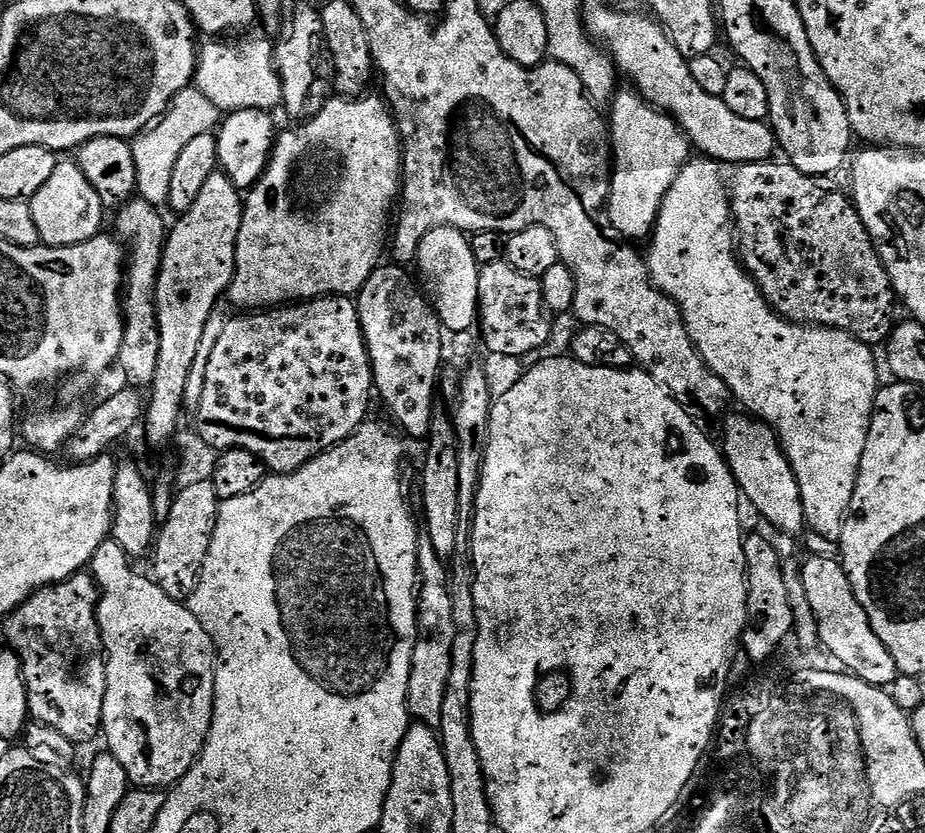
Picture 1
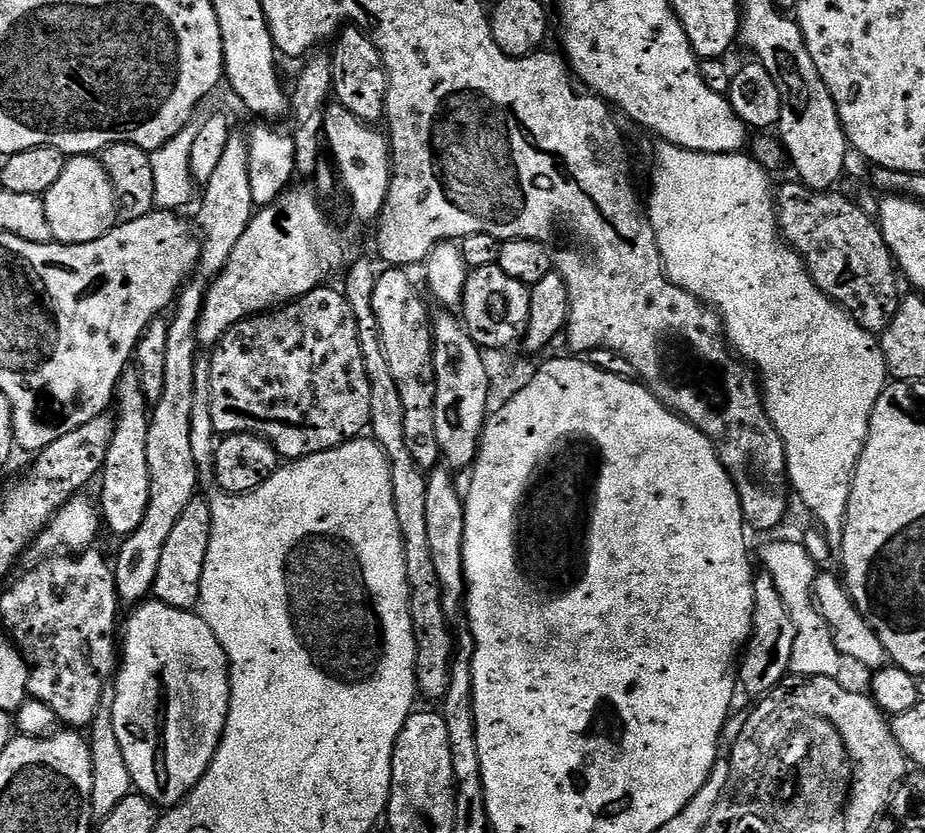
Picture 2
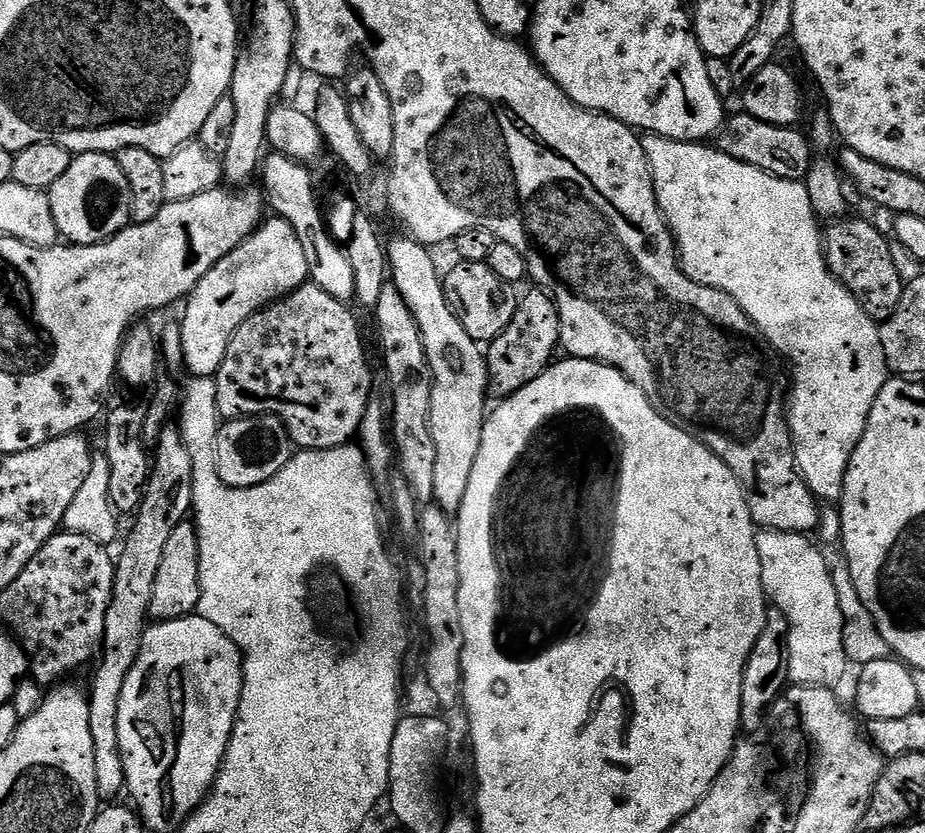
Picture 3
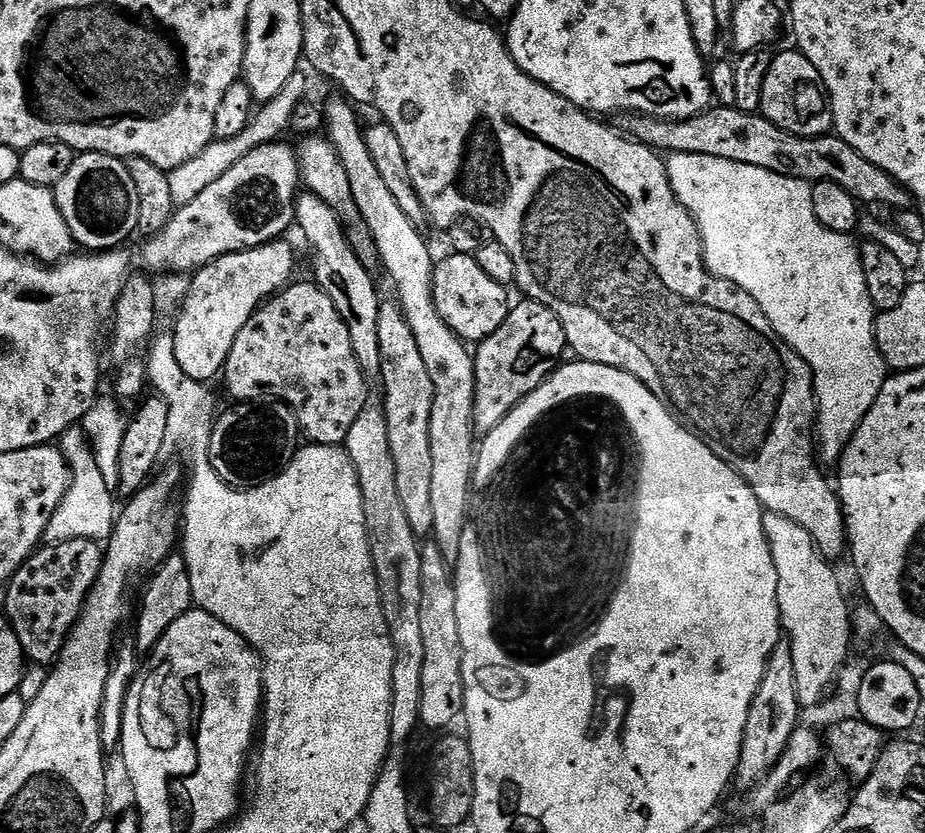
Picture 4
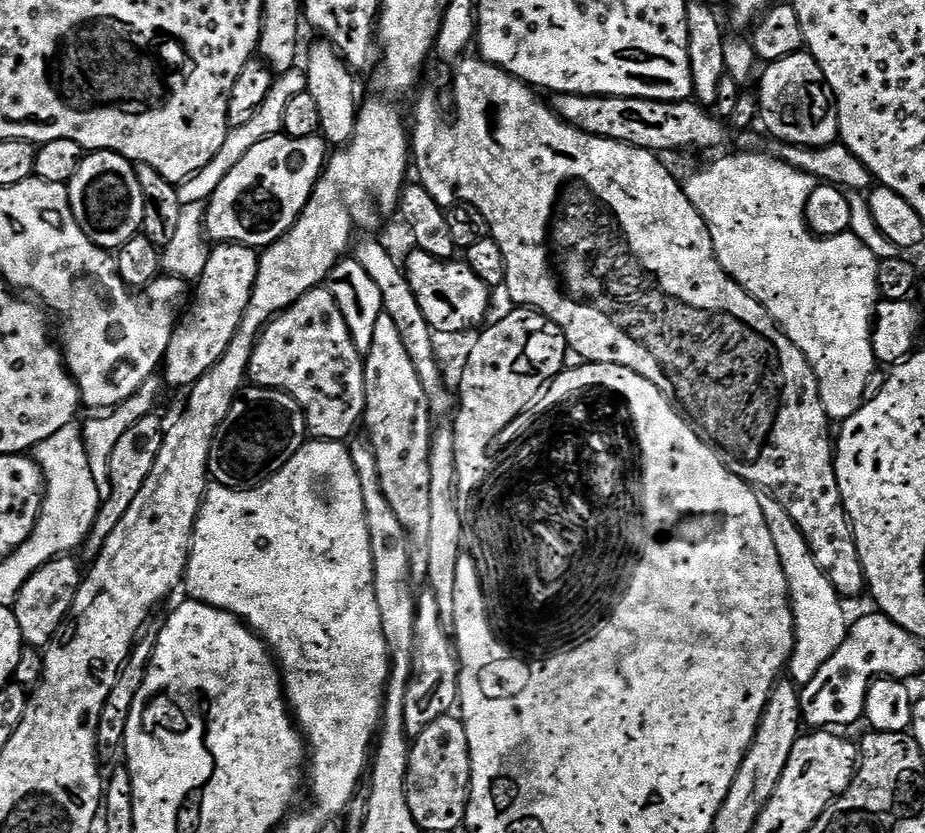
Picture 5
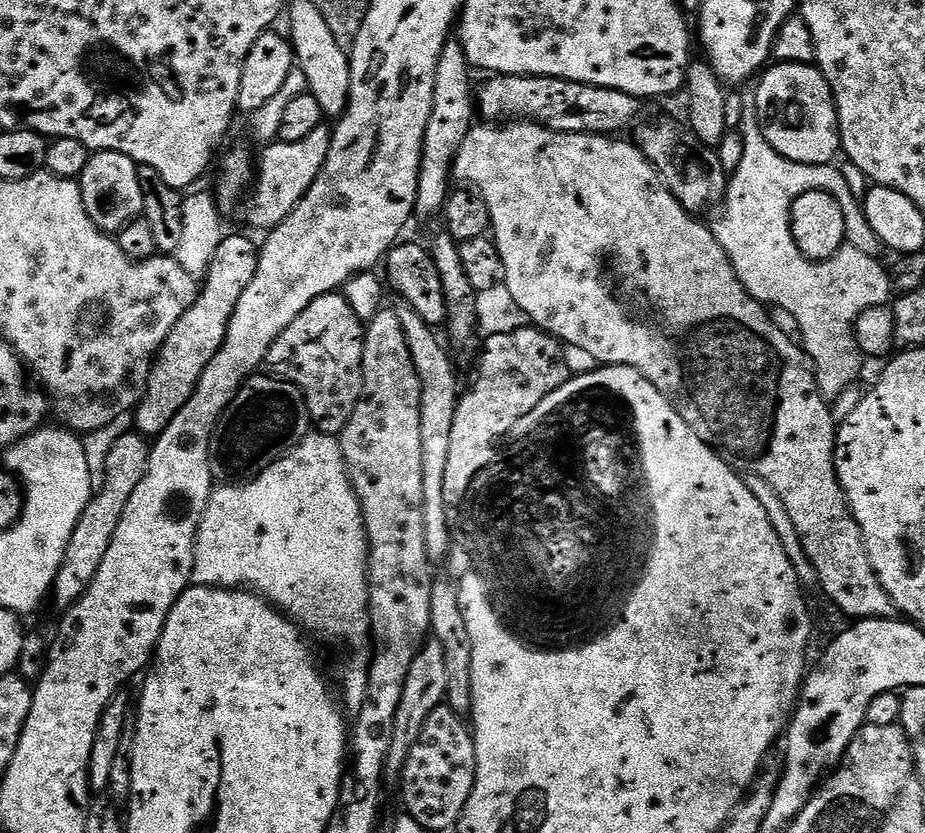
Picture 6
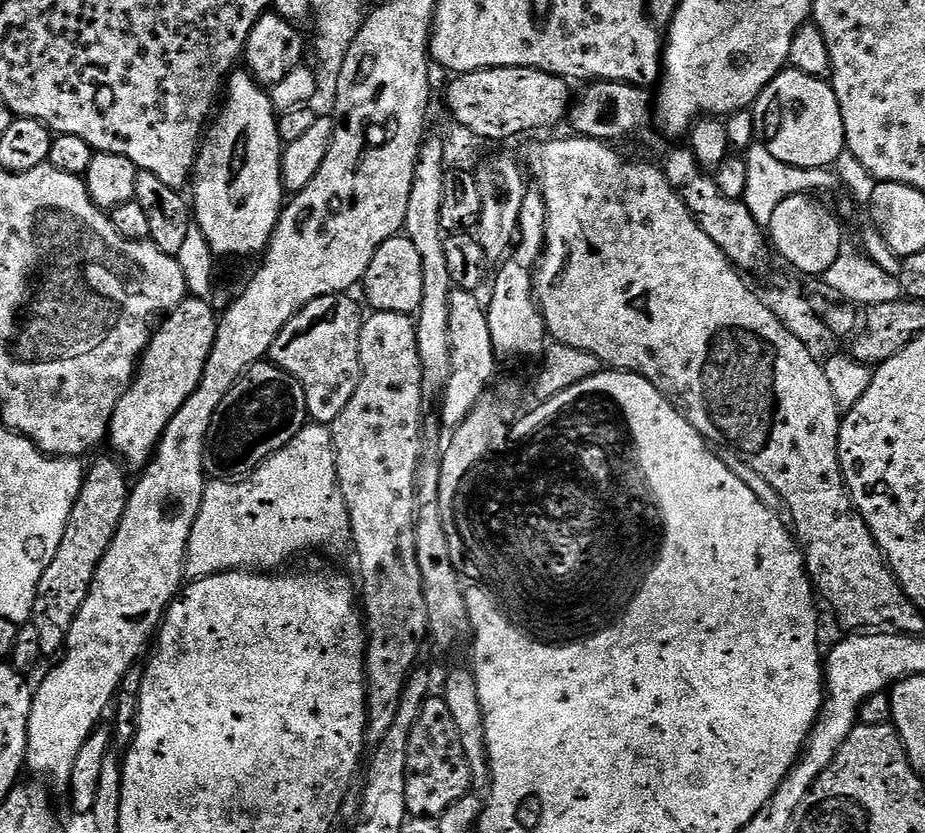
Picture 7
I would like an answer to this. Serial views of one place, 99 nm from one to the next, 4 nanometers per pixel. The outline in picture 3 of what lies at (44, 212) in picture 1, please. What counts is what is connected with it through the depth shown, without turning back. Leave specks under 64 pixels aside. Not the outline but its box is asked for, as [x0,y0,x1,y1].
[47,152,132,244]

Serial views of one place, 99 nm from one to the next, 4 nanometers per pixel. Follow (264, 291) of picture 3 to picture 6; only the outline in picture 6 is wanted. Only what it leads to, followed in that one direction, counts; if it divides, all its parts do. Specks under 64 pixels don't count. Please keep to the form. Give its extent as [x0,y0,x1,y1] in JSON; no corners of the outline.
[134,235,258,438]

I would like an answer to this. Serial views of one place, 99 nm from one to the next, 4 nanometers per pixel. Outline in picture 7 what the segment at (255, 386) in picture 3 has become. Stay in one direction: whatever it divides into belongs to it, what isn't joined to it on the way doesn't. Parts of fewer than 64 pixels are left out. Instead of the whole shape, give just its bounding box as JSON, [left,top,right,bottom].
[271,294,362,425]

